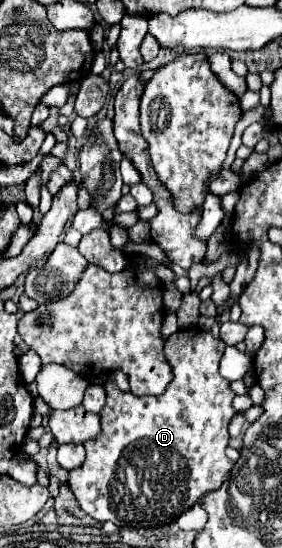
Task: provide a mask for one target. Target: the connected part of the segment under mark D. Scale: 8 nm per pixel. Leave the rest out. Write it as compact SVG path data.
M199 328L179 330L165 342L165 354L173 370L173 380L161 396L139 398L131 392L121 392L111 380L103 384L107 402L99 412L101 432L85 442L87 460L81 468L69 470L67 480L83 512L99 522L111 520L115 526L155 528L159 524L173 522L207 492L213 492L223 484L225 476L233 468L233 462L225 454L229 444L227 426L237 412L233 408L235 392L231 390L231 382L219 374L219 360L225 346L227 344L211 332Z

